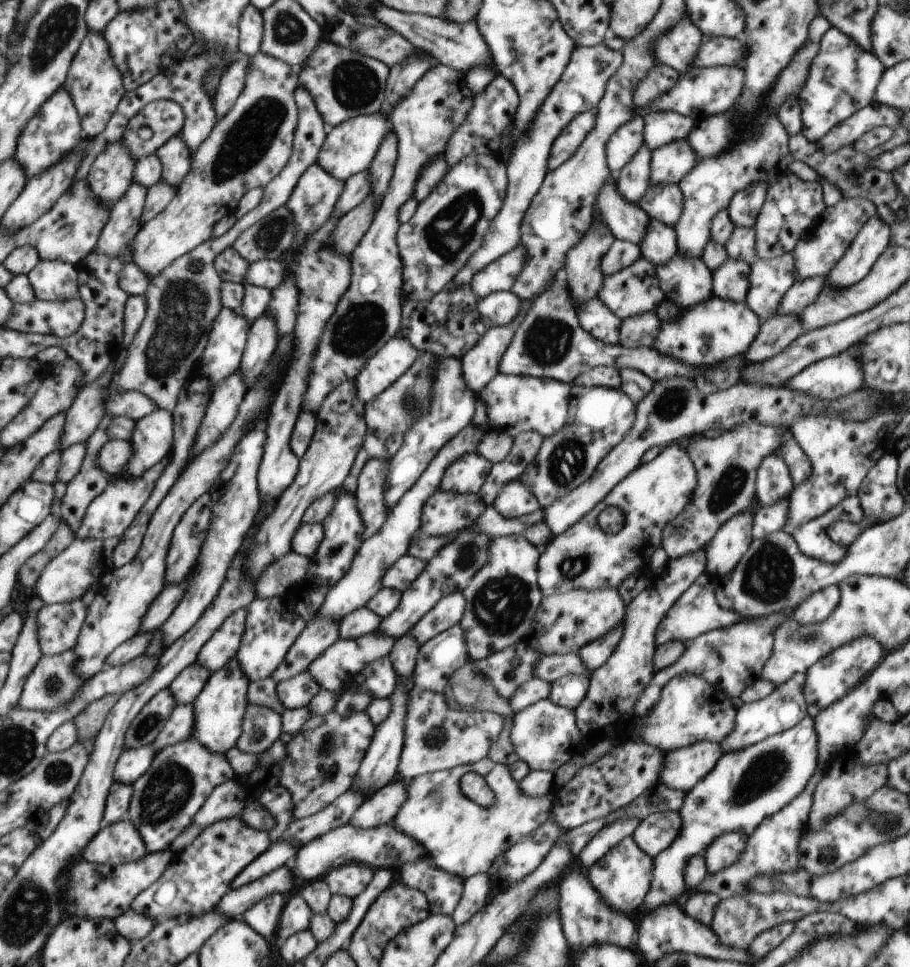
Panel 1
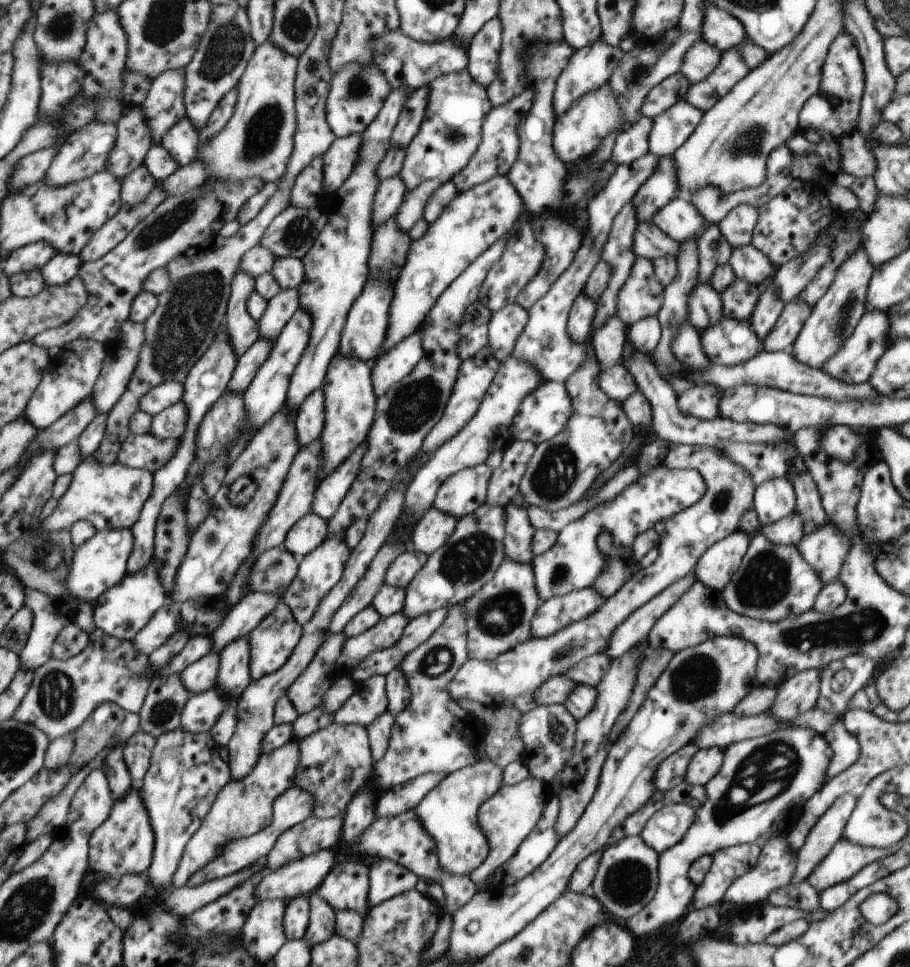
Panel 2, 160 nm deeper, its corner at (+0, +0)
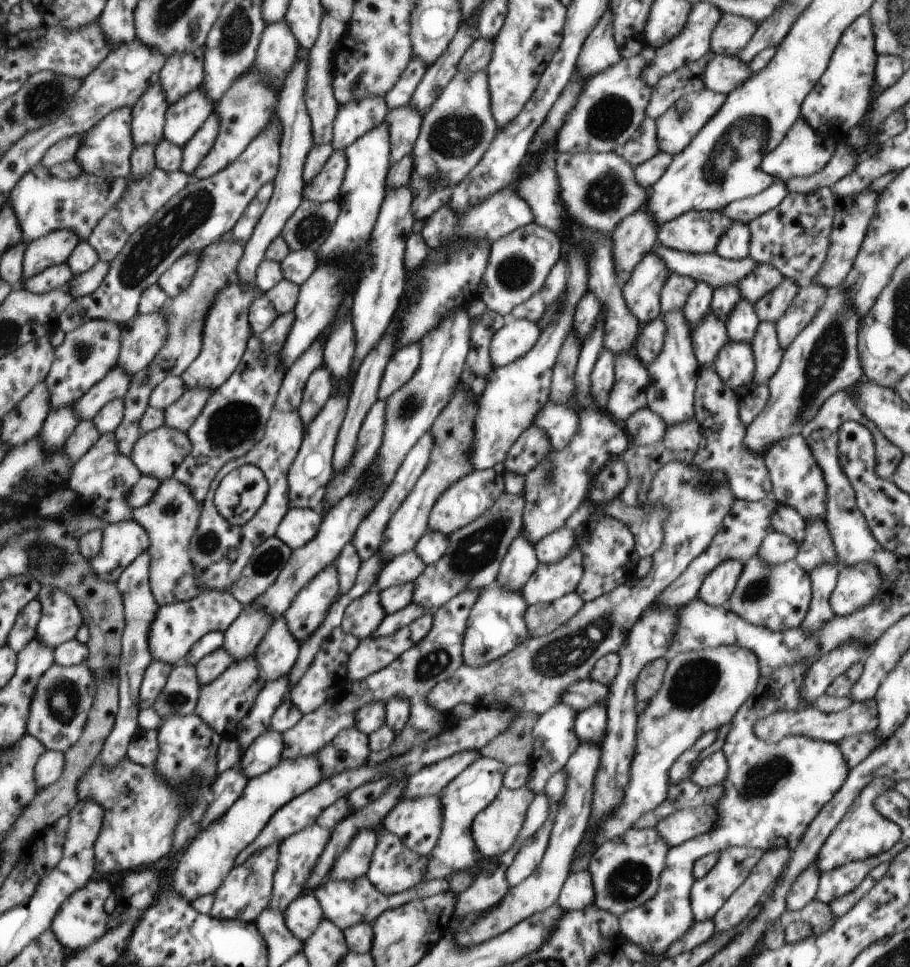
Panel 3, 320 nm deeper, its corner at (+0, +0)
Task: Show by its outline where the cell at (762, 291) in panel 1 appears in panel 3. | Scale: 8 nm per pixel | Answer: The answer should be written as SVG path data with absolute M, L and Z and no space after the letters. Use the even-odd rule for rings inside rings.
M759 323L751 349L755 358L753 380L757 385L767 385L780 368L784 352L779 345L774 323Z

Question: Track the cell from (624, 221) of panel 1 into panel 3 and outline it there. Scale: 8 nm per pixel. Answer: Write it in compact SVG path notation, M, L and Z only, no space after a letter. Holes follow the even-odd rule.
M656 244L651 252L661 256L672 273L688 275L696 282L706 283L713 290L726 285L739 288L739 284L758 264L750 256L733 261L723 259L716 252L707 255L688 254L662 244L659 247Z

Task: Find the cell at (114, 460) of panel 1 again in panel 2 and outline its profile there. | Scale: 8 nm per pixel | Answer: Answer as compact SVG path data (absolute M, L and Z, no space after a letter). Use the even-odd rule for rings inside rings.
M152 433L130 434L117 461L130 468L155 473L176 454L179 442L180 440L175 438L159 439Z

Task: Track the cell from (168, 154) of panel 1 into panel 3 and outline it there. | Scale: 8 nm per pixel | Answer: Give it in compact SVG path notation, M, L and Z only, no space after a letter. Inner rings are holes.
M202 87L192 89L167 108L163 138L182 148L214 110L215 104Z

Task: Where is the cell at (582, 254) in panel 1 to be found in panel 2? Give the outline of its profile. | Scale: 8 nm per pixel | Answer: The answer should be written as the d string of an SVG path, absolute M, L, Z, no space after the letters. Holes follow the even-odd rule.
M583 292L574 301L567 322L567 331L569 337L576 343L584 343L588 340L596 307L596 301L586 297Z

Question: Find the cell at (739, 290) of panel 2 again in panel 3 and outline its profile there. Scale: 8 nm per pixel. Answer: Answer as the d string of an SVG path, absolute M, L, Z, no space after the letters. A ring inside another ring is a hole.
M741 298L725 324L729 340L751 346L759 323L760 320L755 313L754 305Z

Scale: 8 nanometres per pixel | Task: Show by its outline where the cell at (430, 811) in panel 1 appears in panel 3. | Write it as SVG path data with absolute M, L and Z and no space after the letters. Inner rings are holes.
M480 757L465 771L462 771L438 796L443 806L443 821L437 845L432 849L427 873L422 881L446 879L453 872L460 872L474 866L480 854L472 838L471 826L479 812L482 812L498 796L503 787L507 766L498 759Z

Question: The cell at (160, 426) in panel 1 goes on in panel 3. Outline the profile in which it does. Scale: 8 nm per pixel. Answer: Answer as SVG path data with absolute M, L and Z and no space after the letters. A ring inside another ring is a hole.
M208 387L186 388L182 396L165 409L165 425L186 433L202 412L212 393Z

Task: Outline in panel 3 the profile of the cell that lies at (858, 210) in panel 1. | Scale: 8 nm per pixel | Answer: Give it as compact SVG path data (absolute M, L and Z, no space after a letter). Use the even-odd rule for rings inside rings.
M784 279L771 293L762 297L755 305L754 310L762 323L774 323L786 312L789 304L796 296L800 286L790 279Z

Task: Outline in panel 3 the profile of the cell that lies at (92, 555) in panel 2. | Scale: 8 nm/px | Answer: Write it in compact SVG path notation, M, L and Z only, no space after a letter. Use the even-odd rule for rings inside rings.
M134 519L108 524L103 531L103 547L93 559L89 560L95 573L105 581L117 582L122 571L133 563L140 553L148 550L151 540L147 530Z

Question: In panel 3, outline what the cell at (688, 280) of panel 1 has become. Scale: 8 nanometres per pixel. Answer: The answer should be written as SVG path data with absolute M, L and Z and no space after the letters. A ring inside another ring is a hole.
M712 312L699 322L691 334L694 354L700 367L714 367L721 348L729 341L727 328Z

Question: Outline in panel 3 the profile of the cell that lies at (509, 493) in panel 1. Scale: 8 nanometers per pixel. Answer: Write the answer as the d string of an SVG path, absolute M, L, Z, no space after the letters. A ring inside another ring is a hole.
M521 532L508 547L496 579L499 587L507 591L521 591L539 565L533 544Z

